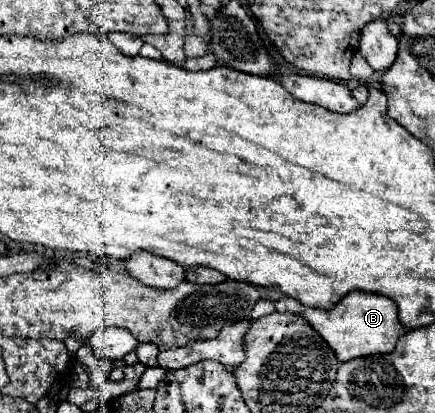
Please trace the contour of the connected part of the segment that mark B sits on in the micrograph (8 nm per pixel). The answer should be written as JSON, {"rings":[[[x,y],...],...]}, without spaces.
{"rings":[[[360,290],[350,292],[330,312],[318,308],[306,308],[298,304],[294,298],[282,296],[276,302],[276,310],[304,316],[316,328],[316,332],[328,342],[328,346],[336,352],[336,358],[340,362],[348,362],[360,356],[388,354],[394,350],[398,338],[406,332],[406,328],[402,328],[402,324],[398,322],[398,306],[394,304],[394,300],[372,292],[360,292]]]}

